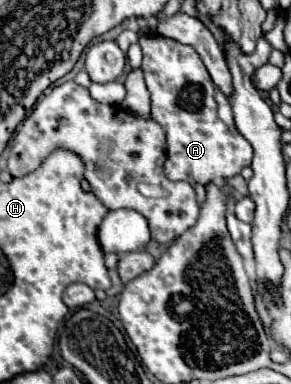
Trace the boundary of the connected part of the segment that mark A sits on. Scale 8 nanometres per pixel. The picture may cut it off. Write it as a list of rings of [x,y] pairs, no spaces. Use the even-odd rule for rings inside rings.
[[[151,33],[139,37],[139,45],[143,49],[141,71],[151,93],[151,119],[167,133],[169,157],[165,161],[165,175],[171,181],[207,185],[215,179],[231,179],[243,167],[251,165],[253,147],[249,141],[217,117],[215,85],[197,51],[191,45],[181,45],[179,41]]]

